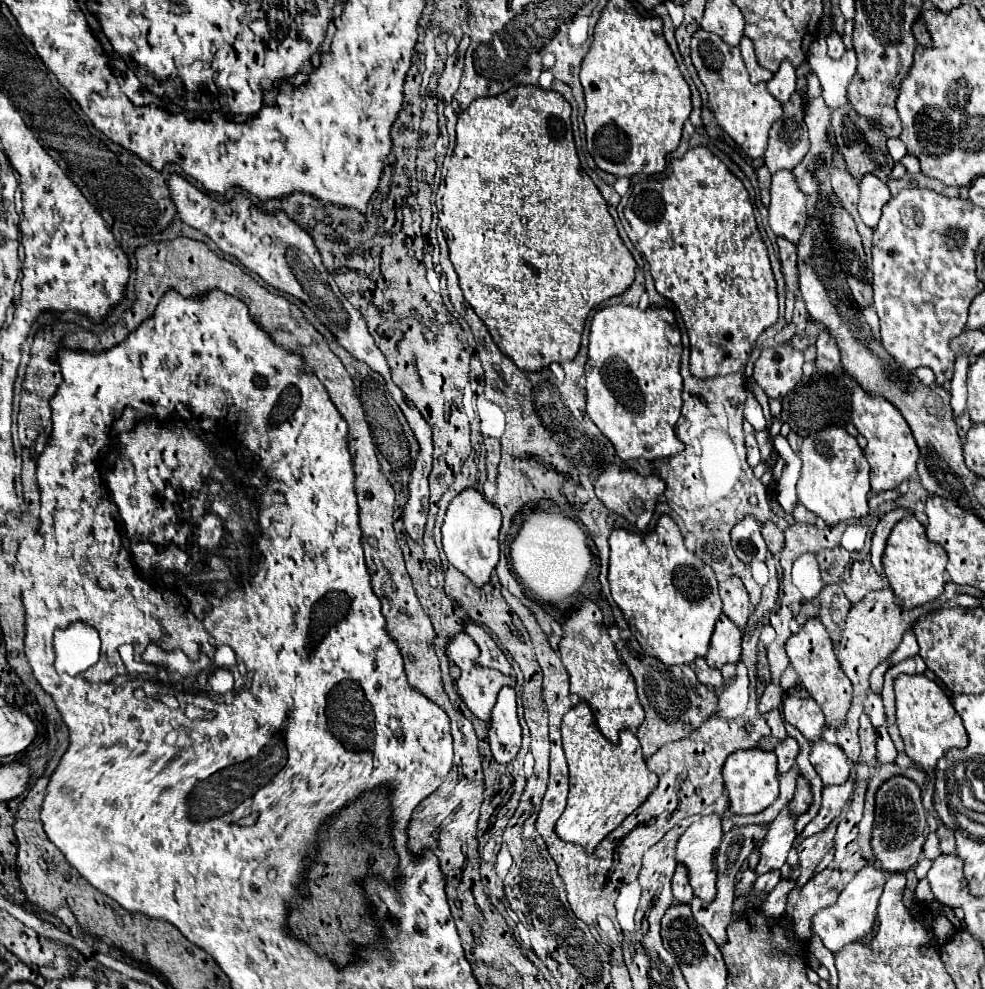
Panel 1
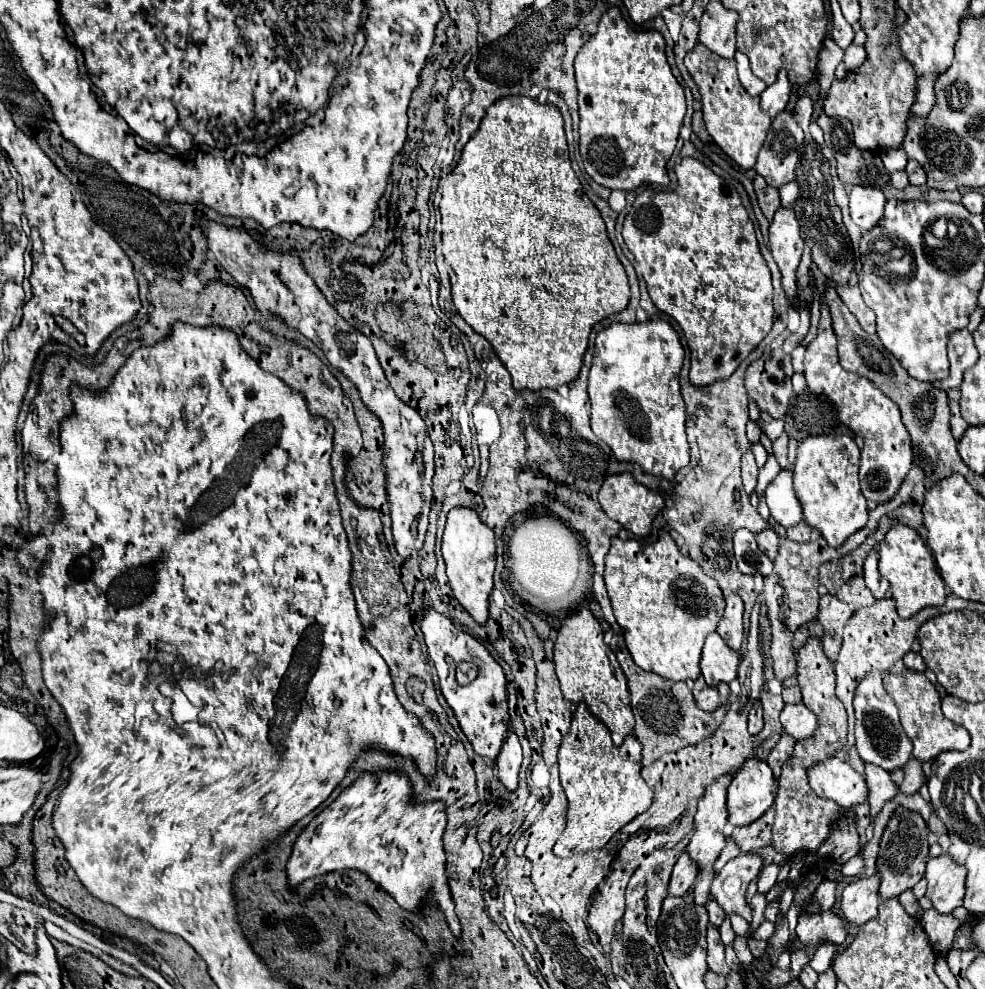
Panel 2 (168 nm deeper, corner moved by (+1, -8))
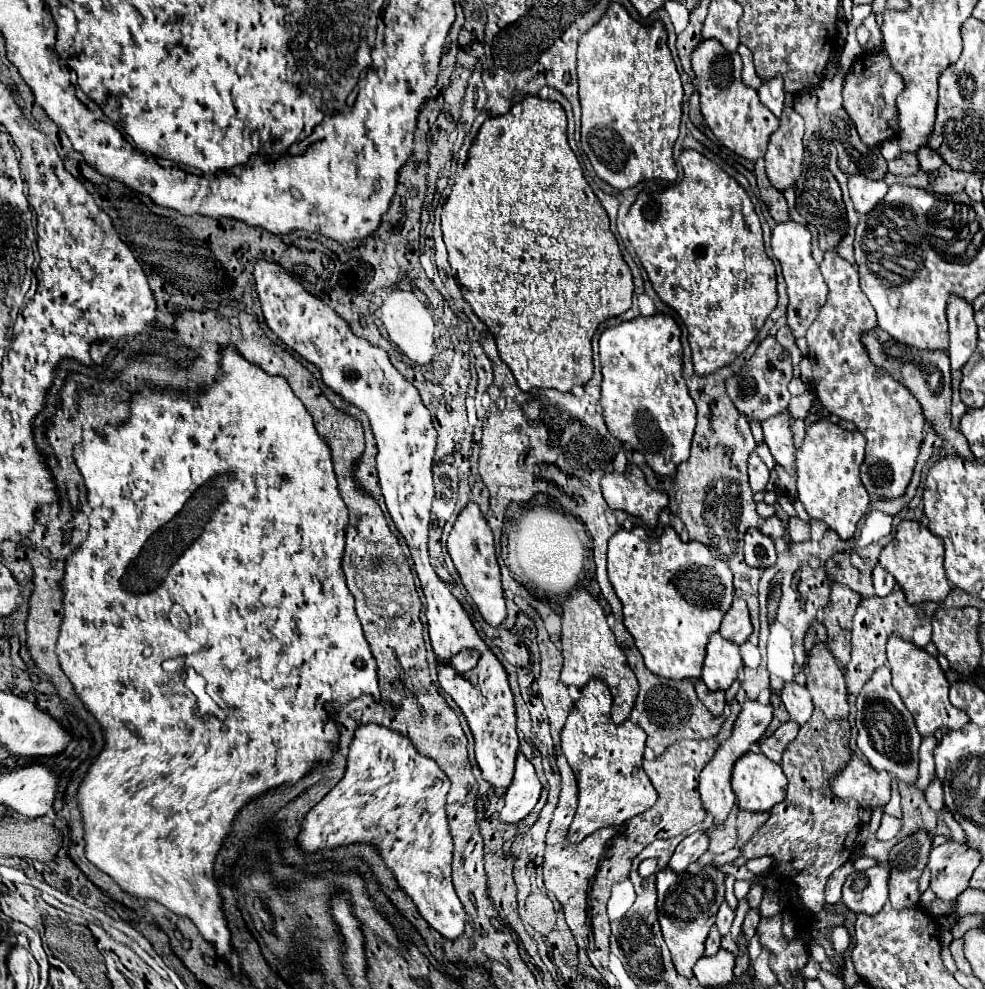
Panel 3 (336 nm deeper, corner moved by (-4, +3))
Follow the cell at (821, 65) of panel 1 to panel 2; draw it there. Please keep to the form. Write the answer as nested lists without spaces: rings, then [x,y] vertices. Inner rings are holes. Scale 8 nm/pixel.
[[[850,46],[846,52],[844,52],[844,66],[846,70],[854,70],[858,68],[866,58],[866,52],[862,46]]]

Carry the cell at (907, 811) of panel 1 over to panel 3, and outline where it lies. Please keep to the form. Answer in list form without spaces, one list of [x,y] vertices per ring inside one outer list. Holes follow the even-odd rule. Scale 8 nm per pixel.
[[[925,831],[909,835],[905,841],[897,843],[891,849],[889,901],[893,909],[907,909],[919,905],[921,893],[917,883],[923,869],[927,867],[929,851],[931,851],[931,841]]]

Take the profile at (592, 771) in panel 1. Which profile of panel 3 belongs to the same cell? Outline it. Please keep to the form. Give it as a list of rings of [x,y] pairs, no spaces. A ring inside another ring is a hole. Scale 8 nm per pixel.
[[[591,679],[581,689],[581,699],[569,711],[561,731],[563,753],[579,783],[579,807],[569,829],[569,841],[581,843],[593,831],[607,825],[621,825],[647,811],[657,801],[657,791],[643,771],[645,733],[629,719],[621,725],[611,721],[611,693],[599,679]]]

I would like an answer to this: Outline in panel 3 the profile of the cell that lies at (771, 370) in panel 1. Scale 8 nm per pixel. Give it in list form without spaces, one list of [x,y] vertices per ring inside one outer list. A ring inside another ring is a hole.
[[[767,337],[759,343],[753,357],[741,367],[741,371],[727,379],[727,395],[731,397],[733,405],[743,413],[749,421],[763,421],[771,415],[777,415],[787,409],[791,393],[787,391],[789,381],[793,379],[793,365],[789,351],[777,343],[775,337]]]

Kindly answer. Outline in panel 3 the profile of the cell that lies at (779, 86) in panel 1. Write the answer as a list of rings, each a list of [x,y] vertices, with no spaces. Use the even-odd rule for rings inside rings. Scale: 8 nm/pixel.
[[[775,77],[771,81],[765,81],[759,89],[759,101],[765,105],[777,118],[781,117],[785,100],[784,81],[782,77]]]

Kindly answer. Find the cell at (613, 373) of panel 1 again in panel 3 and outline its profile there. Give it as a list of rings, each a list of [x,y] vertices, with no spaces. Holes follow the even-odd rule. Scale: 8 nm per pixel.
[[[655,313],[651,317],[637,317],[633,321],[623,321],[617,327],[605,329],[599,337],[599,355],[603,365],[601,405],[607,429],[615,439],[639,449],[645,455],[645,461],[653,469],[653,473],[669,477],[675,475],[679,463],[687,461],[689,445],[693,441],[695,431],[695,403],[687,393],[687,385],[681,375],[683,349],[679,335],[681,331],[673,321],[673,317]]]

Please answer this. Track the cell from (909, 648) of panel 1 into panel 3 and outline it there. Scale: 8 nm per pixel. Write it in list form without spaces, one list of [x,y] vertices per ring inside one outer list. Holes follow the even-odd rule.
[[[879,667],[857,695],[857,731],[857,745],[873,769],[887,771],[911,787],[915,785],[919,773],[919,745],[923,737],[919,735],[909,709],[893,689],[891,671],[887,667]]]

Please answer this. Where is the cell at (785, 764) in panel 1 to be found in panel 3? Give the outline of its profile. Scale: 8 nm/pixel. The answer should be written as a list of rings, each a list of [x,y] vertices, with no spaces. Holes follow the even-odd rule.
[[[787,721],[787,723],[783,723],[771,737],[763,739],[763,741],[759,743],[759,747],[761,747],[761,751],[763,751],[771,761],[779,763],[779,761],[781,761],[781,755],[783,755],[783,751],[785,751],[785,747],[795,739],[797,731],[799,731],[799,725],[797,725],[795,721]]]

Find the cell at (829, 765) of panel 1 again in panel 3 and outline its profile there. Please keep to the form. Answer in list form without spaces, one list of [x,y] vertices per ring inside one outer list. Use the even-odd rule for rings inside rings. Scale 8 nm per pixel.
[[[853,755],[847,767],[831,779],[831,789],[837,797],[855,799],[861,807],[883,809],[891,797],[891,775],[871,769]]]

